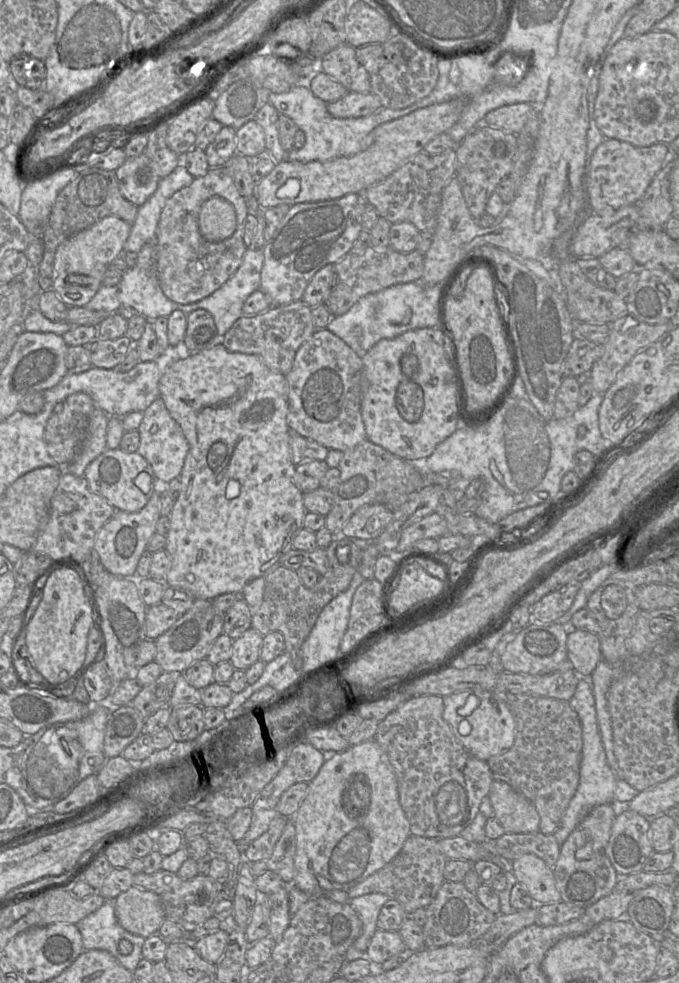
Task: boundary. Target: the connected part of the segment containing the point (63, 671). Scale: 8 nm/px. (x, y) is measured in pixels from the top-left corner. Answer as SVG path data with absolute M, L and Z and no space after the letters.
M68 568L53 572L46 580L42 599L26 627L26 646L31 660L48 684L32 688L57 697L70 697L86 658L88 633L95 609L94 591L85 592L77 573Z

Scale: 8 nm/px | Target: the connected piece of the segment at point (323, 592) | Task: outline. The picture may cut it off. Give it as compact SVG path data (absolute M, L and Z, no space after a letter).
M279 566L265 576L263 599L258 609L252 609L252 628L265 636L271 632L281 632L284 636L285 651L292 658L294 667L301 670L303 659L301 646L311 632L323 608L338 594L345 591L357 572L356 568L335 568L332 574L320 576L314 587L305 587L298 572Z

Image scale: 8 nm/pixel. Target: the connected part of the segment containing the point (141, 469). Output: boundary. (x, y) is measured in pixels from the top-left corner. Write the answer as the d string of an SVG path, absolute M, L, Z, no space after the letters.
M121 448L106 449L86 467L84 477L89 489L105 498L115 510L132 513L140 511L153 492L165 486L156 479L150 463L143 456Z

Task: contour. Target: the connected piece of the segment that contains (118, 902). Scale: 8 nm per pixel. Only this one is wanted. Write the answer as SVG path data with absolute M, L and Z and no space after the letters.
M132 886L118 895L113 903L120 925L143 938L157 934L166 919L160 897L147 889Z

